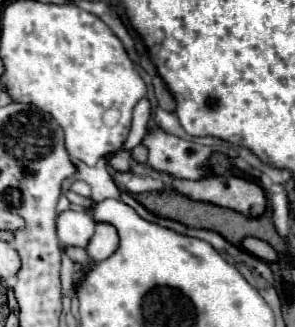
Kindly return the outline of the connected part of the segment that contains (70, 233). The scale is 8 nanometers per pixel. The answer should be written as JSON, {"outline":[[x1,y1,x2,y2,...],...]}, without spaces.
{"outline":[[62,211,56,219,56,233,60,235,62,245,86,247,94,235,94,219,88,211]]}

